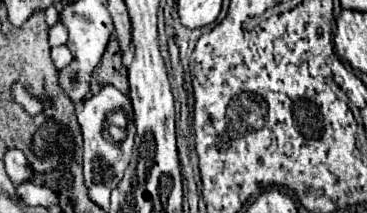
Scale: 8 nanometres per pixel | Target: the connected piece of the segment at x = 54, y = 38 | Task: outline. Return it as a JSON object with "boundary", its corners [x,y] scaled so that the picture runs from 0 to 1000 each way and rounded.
{"boundary":[[[158,94],[153,122],[136,141],[136,216],[169,216],[180,197],[180,131],[169,122],[169,103]]]}

